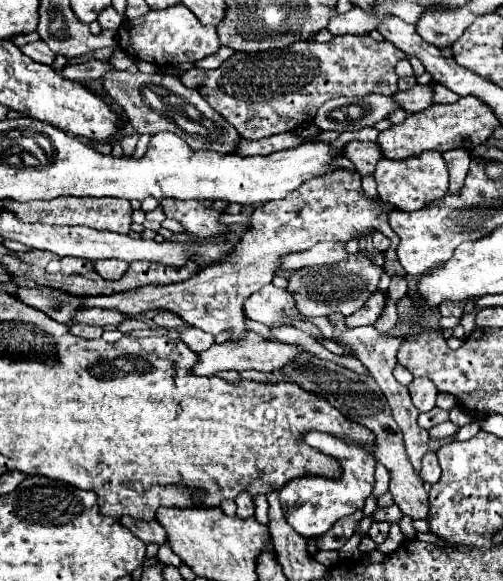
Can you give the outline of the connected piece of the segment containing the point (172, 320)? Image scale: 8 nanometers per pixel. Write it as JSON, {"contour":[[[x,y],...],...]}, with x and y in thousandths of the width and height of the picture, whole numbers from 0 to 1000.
{"contour":[[[314,534],[306,540],[306,554],[318,561],[318,565],[330,565],[330,568],[342,568],[342,565],[362,565],[366,561],[366,551],[342,537],[330,537],[330,534]]]}

